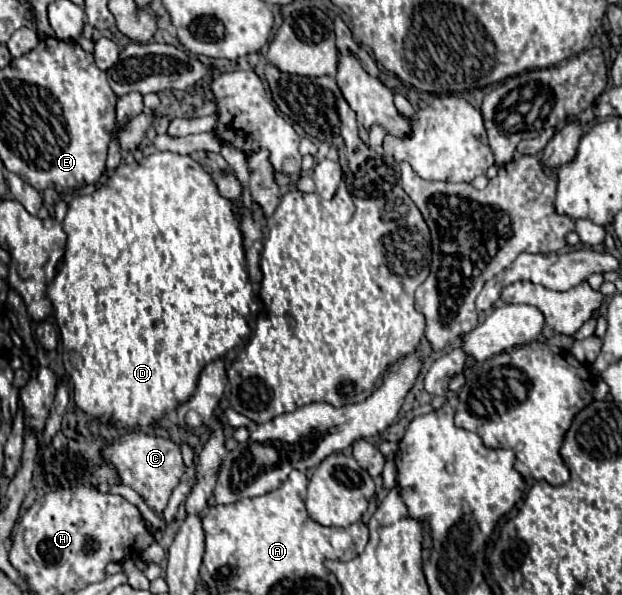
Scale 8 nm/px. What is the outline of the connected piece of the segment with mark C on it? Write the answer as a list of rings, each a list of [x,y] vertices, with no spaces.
[[[141,432],[125,434],[123,438],[115,440],[111,448],[103,452],[103,456],[107,456],[115,464],[123,484],[131,486],[155,512],[165,510],[173,488],[179,484],[181,476],[185,474],[185,464],[181,460],[179,446],[161,436],[147,436]]]

